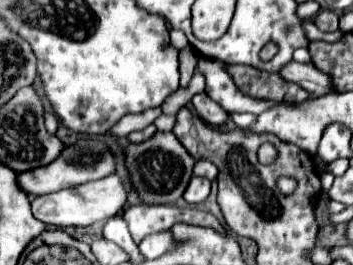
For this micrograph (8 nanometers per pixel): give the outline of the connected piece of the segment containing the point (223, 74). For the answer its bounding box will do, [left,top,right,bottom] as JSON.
[197,58,299,114]

